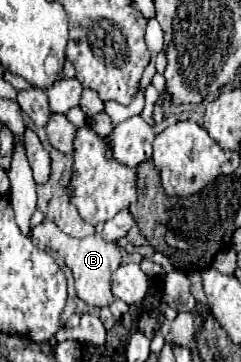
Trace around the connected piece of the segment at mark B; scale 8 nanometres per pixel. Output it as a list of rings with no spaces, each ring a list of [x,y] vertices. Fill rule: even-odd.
[[[44,220],[42,224],[32,228],[32,238],[38,240],[40,244],[48,246],[50,250],[54,250],[58,256],[64,258],[66,266],[72,270],[74,274],[74,282],[76,282],[76,294],[80,300],[84,300],[86,304],[92,306],[110,306],[114,302],[114,296],[110,292],[110,276],[112,272],[120,266],[122,262],[122,254],[120,254],[120,246],[116,242],[106,242],[102,238],[100,232],[90,234],[86,238],[74,238],[64,234],[54,222]]]

